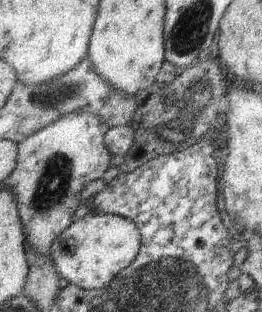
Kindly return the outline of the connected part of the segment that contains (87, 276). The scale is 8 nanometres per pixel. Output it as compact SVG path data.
M93 212L58 237L53 246L53 260L65 283L81 286L87 291L106 291L135 263L142 245L141 229L133 220L112 213Z

